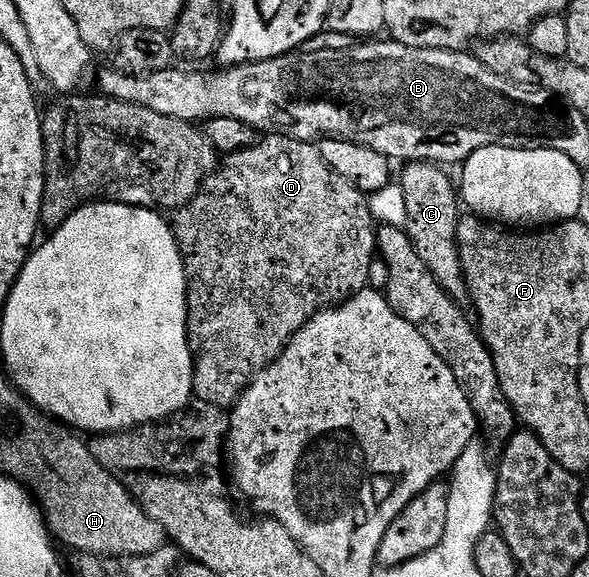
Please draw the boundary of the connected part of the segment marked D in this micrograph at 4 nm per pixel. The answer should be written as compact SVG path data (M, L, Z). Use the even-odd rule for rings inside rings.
M271 133L261 142L255 141L243 150L227 153L218 169L202 184L201 190L186 206L179 206L172 214L174 239L184 260L186 269L186 331L190 351L194 357L193 397L199 402L230 408L242 397L247 386L281 356L294 334L308 324L322 310L340 306L353 294L367 289L370 280L370 266L376 260L376 223L370 211L370 200L361 194L344 176L332 172L320 156L314 142L297 142L282 134Z

